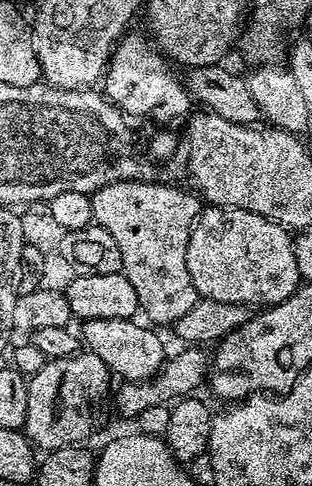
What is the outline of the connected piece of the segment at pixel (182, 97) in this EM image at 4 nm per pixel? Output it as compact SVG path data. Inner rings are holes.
M126 33L118 39L103 76L103 94L110 103L115 104L123 112L134 111L137 115L150 115L151 118L158 119L161 125L169 125L172 124L169 123L172 119L190 114L189 92L186 91L179 75L172 71L174 68L165 56L144 34L142 35Z

